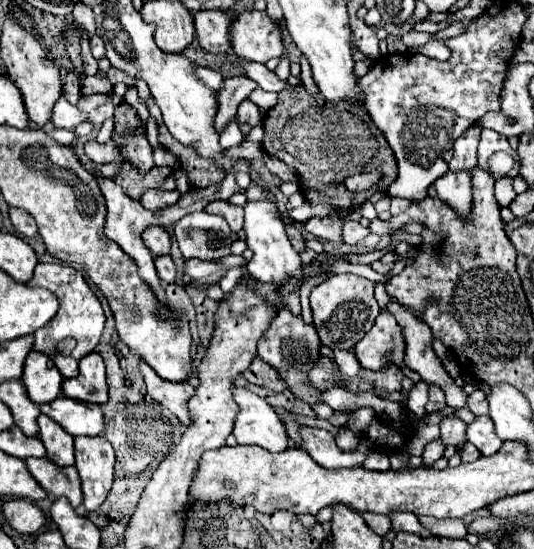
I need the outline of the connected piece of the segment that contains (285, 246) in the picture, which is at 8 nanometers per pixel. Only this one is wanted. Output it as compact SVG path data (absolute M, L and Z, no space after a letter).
M270 199L246 201L244 233L246 233L246 245L254 253L254 257L246 265L250 275L254 275L258 281L264 281L264 283L286 283L286 279L290 275L298 275L298 271L302 267L302 259L286 237L284 223L282 223L282 217L278 215L278 207L274 201L270 201Z

